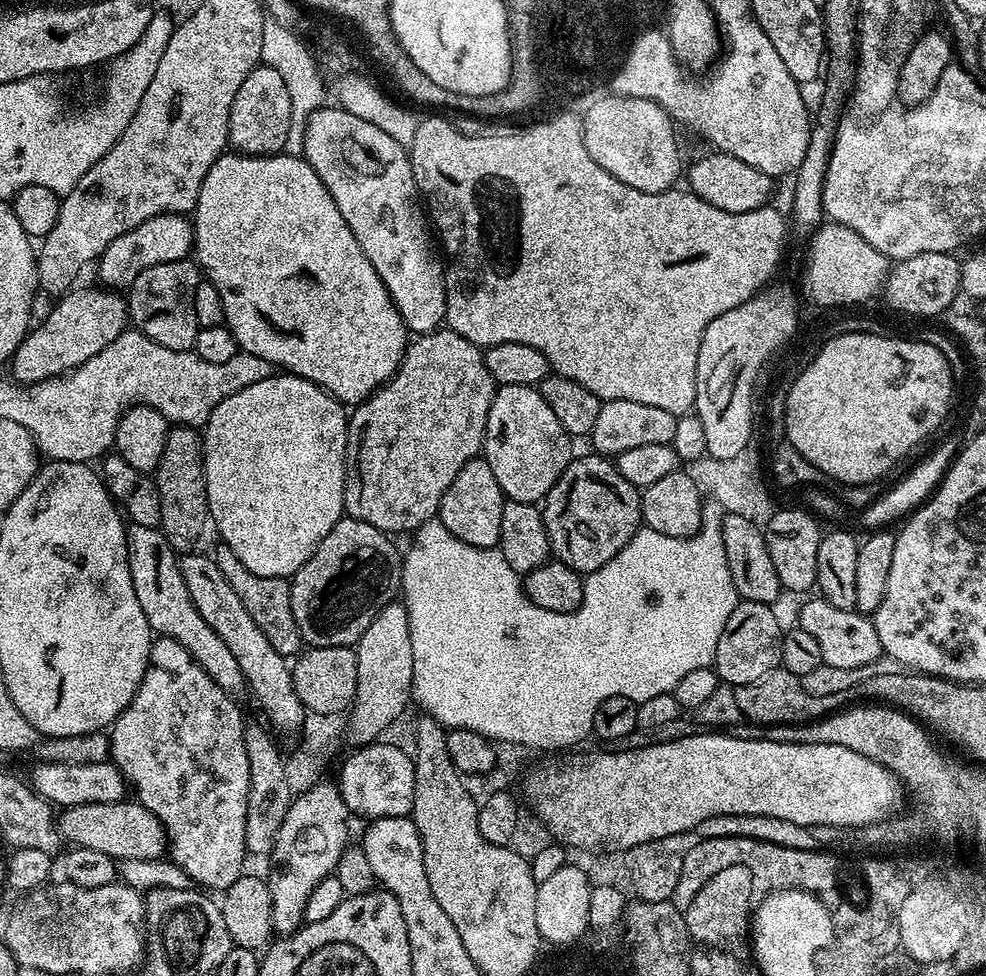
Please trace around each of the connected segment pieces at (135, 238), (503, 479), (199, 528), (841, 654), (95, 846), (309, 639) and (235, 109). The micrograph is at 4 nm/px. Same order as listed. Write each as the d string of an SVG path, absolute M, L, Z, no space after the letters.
M167 212L161 216L142 222L142 226L134 226L126 234L114 238L110 246L98 261L98 276L133 276L142 274L142 270L150 270L150 266L158 266L162 262L178 262L189 259L194 248L194 224L187 215L178 212Z
M502 384L497 387L490 414L486 418L486 434L482 459L494 470L494 478L498 478L498 486L504 491L508 500L517 500L527 504L536 504L543 501L544 496L558 482L558 478L566 469L568 463L574 459L572 452L573 441L568 432L558 422L554 410L546 406L546 398L542 398L539 387L527 384L526 386L510 386Z
M172 426L168 429L166 446L162 450L160 464L155 470L154 479L156 489L162 502L162 518L160 528L169 543L176 550L188 550L192 543L204 532L204 527L209 527L208 495L206 494L206 482L204 481L204 438L197 429L183 426Z
M823 598L815 599L801 606L798 627L818 641L824 663L838 666L841 670L854 670L858 666L870 666L870 662L882 655L884 647L882 642L878 642L876 622L871 615L850 608L839 608Z
M94 802L63 809L58 816L58 831L69 845L86 850L102 850L102 854L110 854L117 862L158 860L169 847L159 818L135 802Z
M341 518L334 530L322 538L318 550L290 577L290 610L294 610L294 622L298 622L300 639L305 645L314 648L354 646L366 626L374 622L378 610L397 599L402 588L402 552L392 545L392 540L389 533L351 518Z
M261 63L246 74L246 82L242 82L242 86L238 86L238 94L234 94L234 106L230 106L228 119L228 143L237 153L246 156L283 153L290 134L291 113L290 90L286 90L282 74Z

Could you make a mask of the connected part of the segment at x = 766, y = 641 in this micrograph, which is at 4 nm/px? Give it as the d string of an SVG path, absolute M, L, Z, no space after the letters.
M740 600L734 606L734 614L730 614L730 619L726 621L726 627L722 630L722 638L718 638L714 661L716 675L725 685L743 686L750 682L758 682L758 678L781 667L785 629L780 628L776 610L771 604L749 600Z

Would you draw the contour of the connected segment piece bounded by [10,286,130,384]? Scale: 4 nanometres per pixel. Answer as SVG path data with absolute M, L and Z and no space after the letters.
M103 286L84 288L81 292L69 290L48 312L40 325L33 327L25 336L10 361L11 379L21 384L37 384L51 376L63 376L65 372L82 366L98 350L106 350L114 338L129 331L130 317L127 299L119 291Z

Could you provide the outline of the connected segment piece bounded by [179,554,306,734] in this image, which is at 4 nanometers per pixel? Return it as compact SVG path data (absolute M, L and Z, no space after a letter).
M192 554L179 557L179 566L194 606L197 607L207 626L212 627L221 636L226 646L230 648L230 653L236 656L238 666L241 667L244 675L244 683L250 690L252 687L253 698L260 703L265 714L272 719L271 727L277 733L299 733L306 709L292 685L292 670L289 661L282 654L278 654L278 650L270 646L266 634L262 634L262 630L254 626L254 618L246 614L246 606L242 606L242 598L234 594L234 586L226 582L226 577L222 575L222 570L218 570L215 559L211 555L188 555Z

